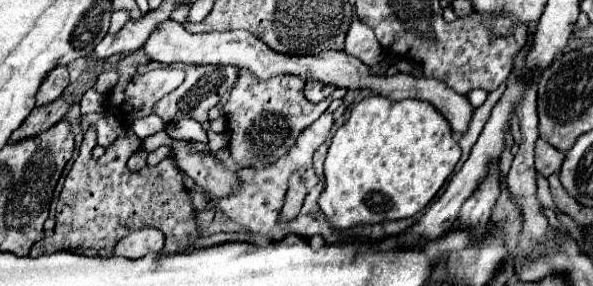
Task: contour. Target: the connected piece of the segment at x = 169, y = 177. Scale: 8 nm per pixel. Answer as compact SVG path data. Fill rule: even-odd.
M88 130L57 203L57 225L49 237L51 245L57 249L41 249L41 253L71 251L81 247L113 249L121 237L129 235L129 231L143 227L155 227L165 235L165 251L191 251L189 247L193 247L193 241L199 235L193 217L193 203L185 191L183 173L177 163L173 159L163 159L157 167L145 165L141 171L131 173L127 169L127 159L137 147L137 135L133 131L125 131L99 159L93 159L91 153L96 144L95 131Z

